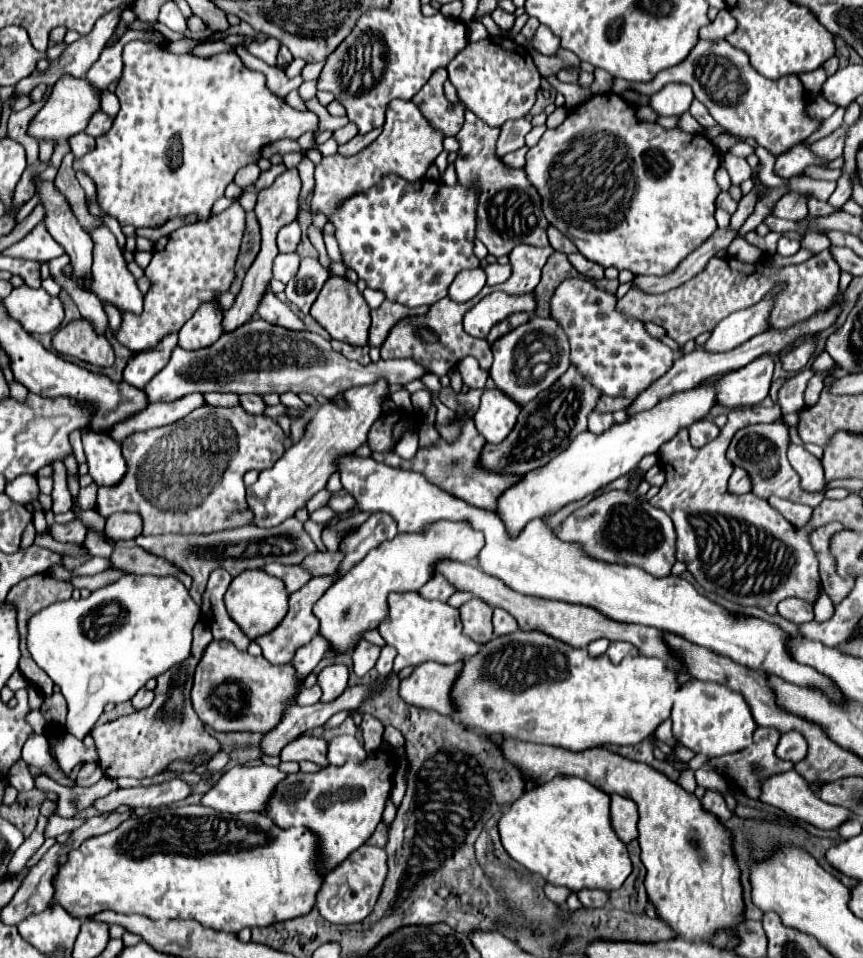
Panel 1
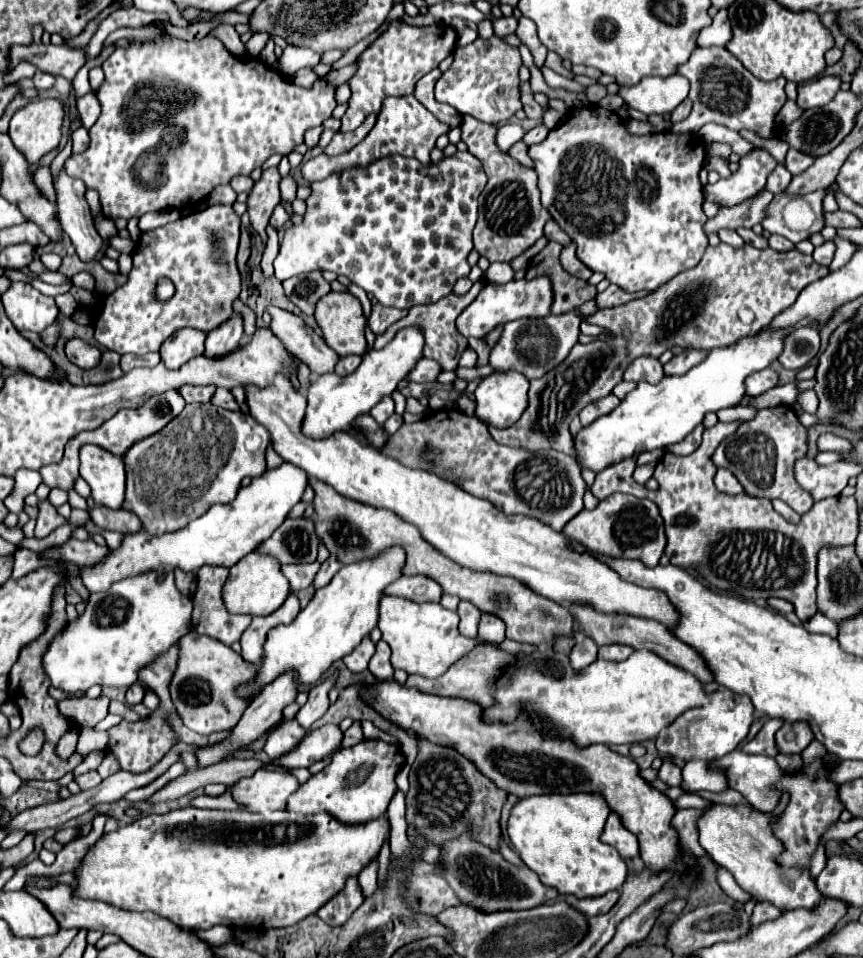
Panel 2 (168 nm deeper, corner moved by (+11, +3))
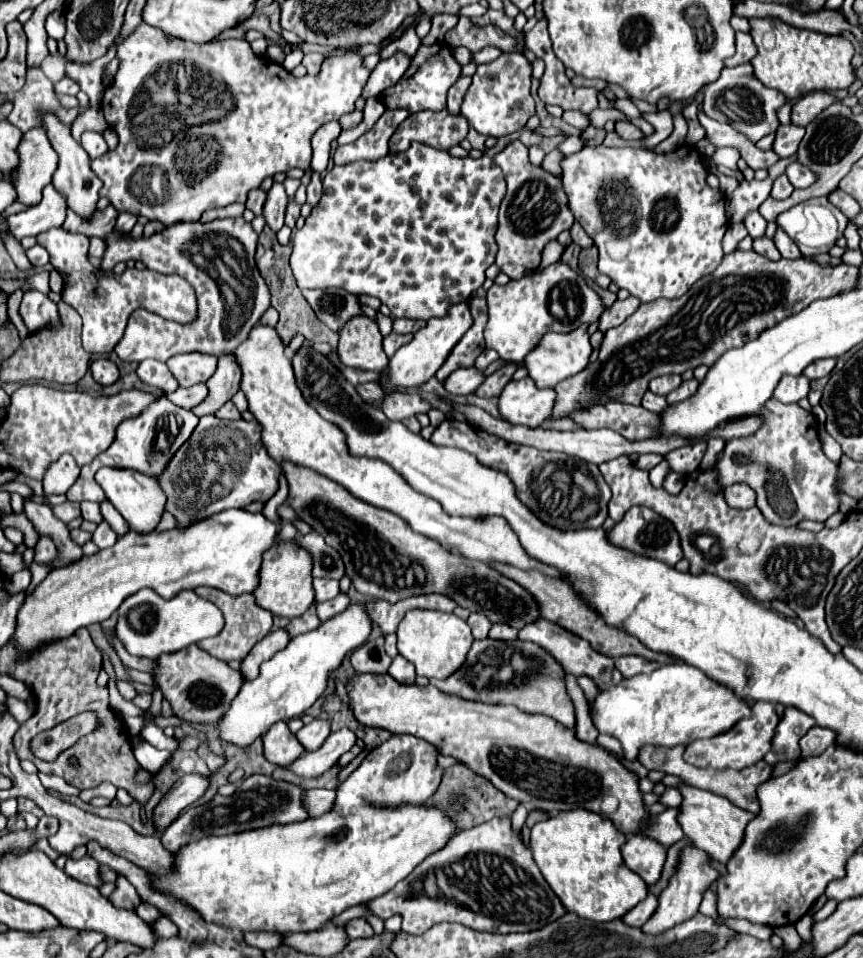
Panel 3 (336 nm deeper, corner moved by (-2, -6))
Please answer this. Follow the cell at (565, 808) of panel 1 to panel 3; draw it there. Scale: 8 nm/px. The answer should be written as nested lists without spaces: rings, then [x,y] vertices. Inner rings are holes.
[[[573,809],[573,811],[561,811],[547,821],[537,823],[531,829],[531,851],[537,867],[541,869],[545,881],[551,885],[555,895],[561,899],[563,907],[569,913],[577,913],[583,919],[593,919],[597,923],[607,923],[615,919],[623,919],[625,913],[629,913],[637,903],[641,903],[647,897],[647,883],[633,871],[629,871],[621,857],[621,847],[625,845],[627,837],[609,823],[609,819],[601,819],[601,815],[587,811],[587,809]]]

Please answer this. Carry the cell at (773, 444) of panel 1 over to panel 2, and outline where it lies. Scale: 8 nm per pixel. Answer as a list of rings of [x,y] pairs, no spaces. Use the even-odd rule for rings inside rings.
[[[776,406],[776,408],[760,410],[752,420],[744,422],[732,436],[724,438],[720,442],[720,446],[716,448],[712,460],[714,460],[714,464],[718,468],[730,470],[740,480],[746,494],[758,496],[758,498],[770,498],[770,500],[780,498],[790,508],[794,508],[798,514],[804,514],[804,512],[808,512],[812,508],[814,500],[806,490],[802,490],[798,486],[798,482],[794,480],[794,472],[792,472],[794,460],[802,458],[804,454],[806,454],[806,428],[798,422],[798,418],[796,418],[796,414],[794,414],[794,410],[790,406]]]

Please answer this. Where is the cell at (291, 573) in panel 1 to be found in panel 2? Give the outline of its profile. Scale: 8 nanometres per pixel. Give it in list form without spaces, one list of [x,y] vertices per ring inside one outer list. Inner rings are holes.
[[[310,562],[308,566],[296,566],[296,564],[284,564],[280,570],[282,574],[288,578],[290,582],[290,588],[296,592],[296,590],[304,590],[312,584],[316,572],[320,568],[320,562]]]

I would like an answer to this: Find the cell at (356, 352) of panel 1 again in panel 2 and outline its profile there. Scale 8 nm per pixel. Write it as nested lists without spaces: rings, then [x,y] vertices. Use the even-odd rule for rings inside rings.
[[[340,356],[338,362],[336,362],[334,372],[340,374],[340,376],[348,376],[360,366],[360,362],[362,362],[362,356]]]

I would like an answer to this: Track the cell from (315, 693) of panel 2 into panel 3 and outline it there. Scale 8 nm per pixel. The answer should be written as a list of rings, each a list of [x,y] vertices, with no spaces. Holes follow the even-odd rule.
[[[313,721],[305,725],[301,731],[297,731],[297,741],[305,747],[305,751],[319,749],[329,735],[329,723],[327,721]]]

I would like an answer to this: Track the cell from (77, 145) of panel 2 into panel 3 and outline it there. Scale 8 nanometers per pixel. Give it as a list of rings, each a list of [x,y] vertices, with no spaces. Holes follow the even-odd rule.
[[[85,131],[81,135],[81,147],[87,151],[89,159],[97,159],[97,157],[101,157],[101,155],[105,155],[109,151],[103,135],[95,133],[95,131]]]

